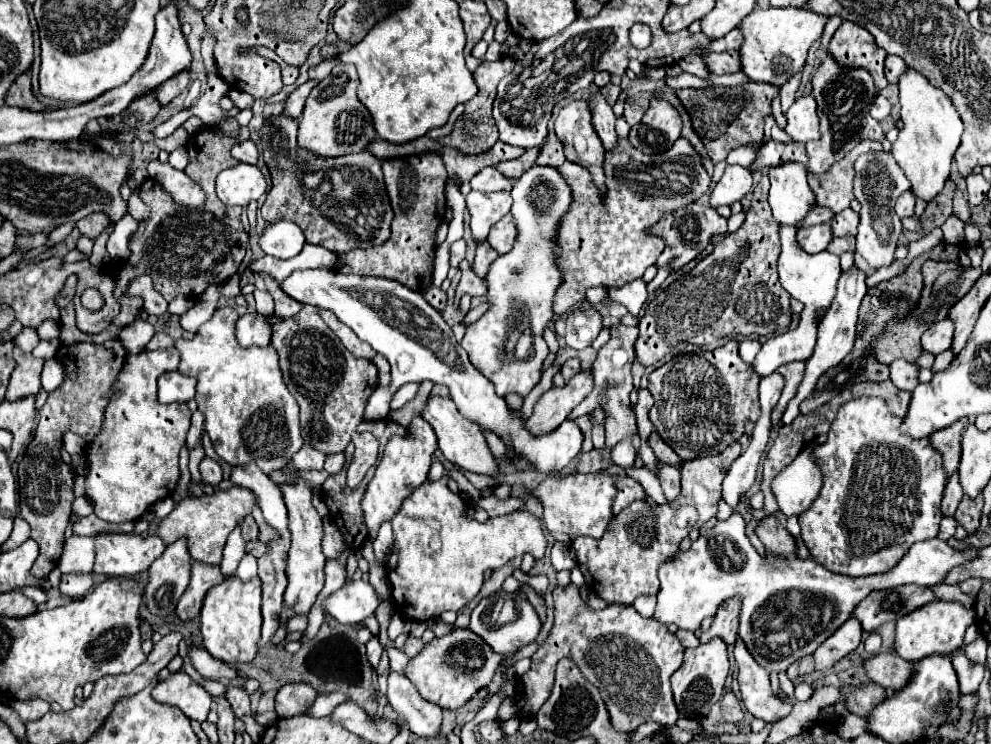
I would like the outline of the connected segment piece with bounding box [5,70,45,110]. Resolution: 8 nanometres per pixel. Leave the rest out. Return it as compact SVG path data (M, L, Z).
M29 70L23 72L23 76L17 76L15 84L7 92L5 104L27 108L27 110L43 110L45 108L45 104L31 92L31 72Z

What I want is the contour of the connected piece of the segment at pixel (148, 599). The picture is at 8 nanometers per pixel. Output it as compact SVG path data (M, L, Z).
M183 538L177 540L177 542L173 542L173 544L151 564L151 568L149 568L149 582L147 582L147 586L145 586L145 604L147 604L147 608L149 608L151 614L155 614L155 616L169 616L169 614L173 614L173 610L175 610L175 606L177 606L183 590L185 590L187 584L189 584L191 564L193 564L193 560L191 560L191 556L189 556L189 552L187 552L187 544L185 544Z

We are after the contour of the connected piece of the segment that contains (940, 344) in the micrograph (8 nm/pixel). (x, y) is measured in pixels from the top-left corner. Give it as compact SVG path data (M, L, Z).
M943 318L941 322L931 324L931 328L921 336L921 348L923 352L937 356L951 346L951 336L953 336L953 322Z

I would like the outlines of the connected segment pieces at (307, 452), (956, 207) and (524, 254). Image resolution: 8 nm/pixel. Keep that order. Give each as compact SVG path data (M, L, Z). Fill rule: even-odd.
M303 444L303 448L293 456L293 464L297 470L321 470L325 462L325 454Z
M959 188L955 190L953 196L953 213L959 216L963 222L968 222L972 216L969 207L967 207L967 200Z
M535 166L515 182L511 196L513 196L511 214L517 220L519 238L509 254L499 256L491 264L489 274L485 278L489 286L487 302L491 304L491 308L477 322L467 326L461 346L463 350L467 350L471 364L493 382L495 392L499 396L515 392L525 398L539 384L543 374L541 372L543 360L549 354L549 348L543 340L543 328L553 320L551 302L557 286L561 284L561 272L557 268L553 254L555 230L571 204L571 190L555 168ZM519 322L527 322L533 336L533 356L527 360L513 360L503 354L507 334Z

